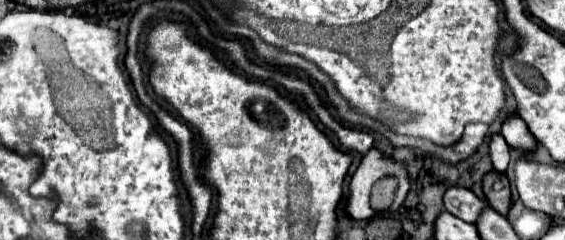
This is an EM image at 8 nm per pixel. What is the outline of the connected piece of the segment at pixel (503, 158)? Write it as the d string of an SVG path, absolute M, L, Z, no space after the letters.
M493 135L491 143L489 143L489 155L493 161L495 171L505 173L507 165L509 165L509 145L505 143L503 135Z

